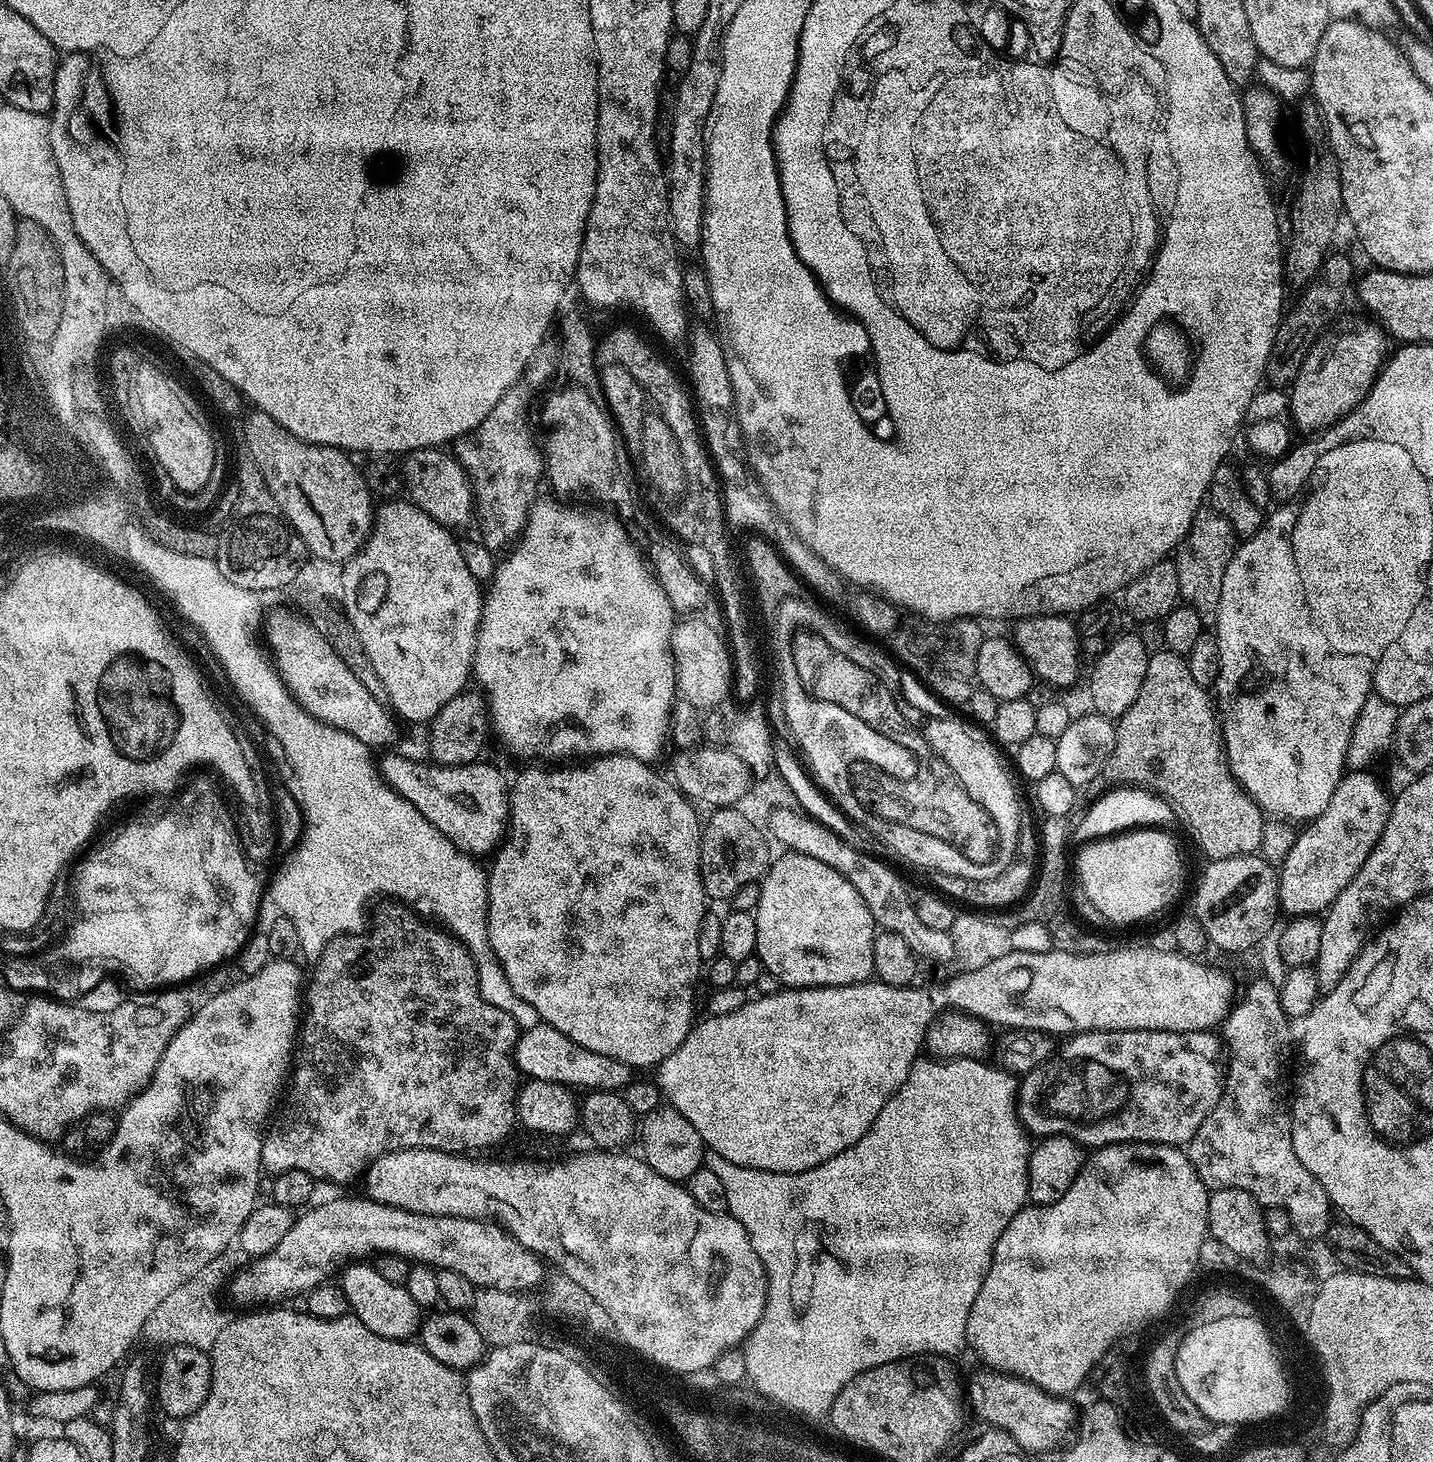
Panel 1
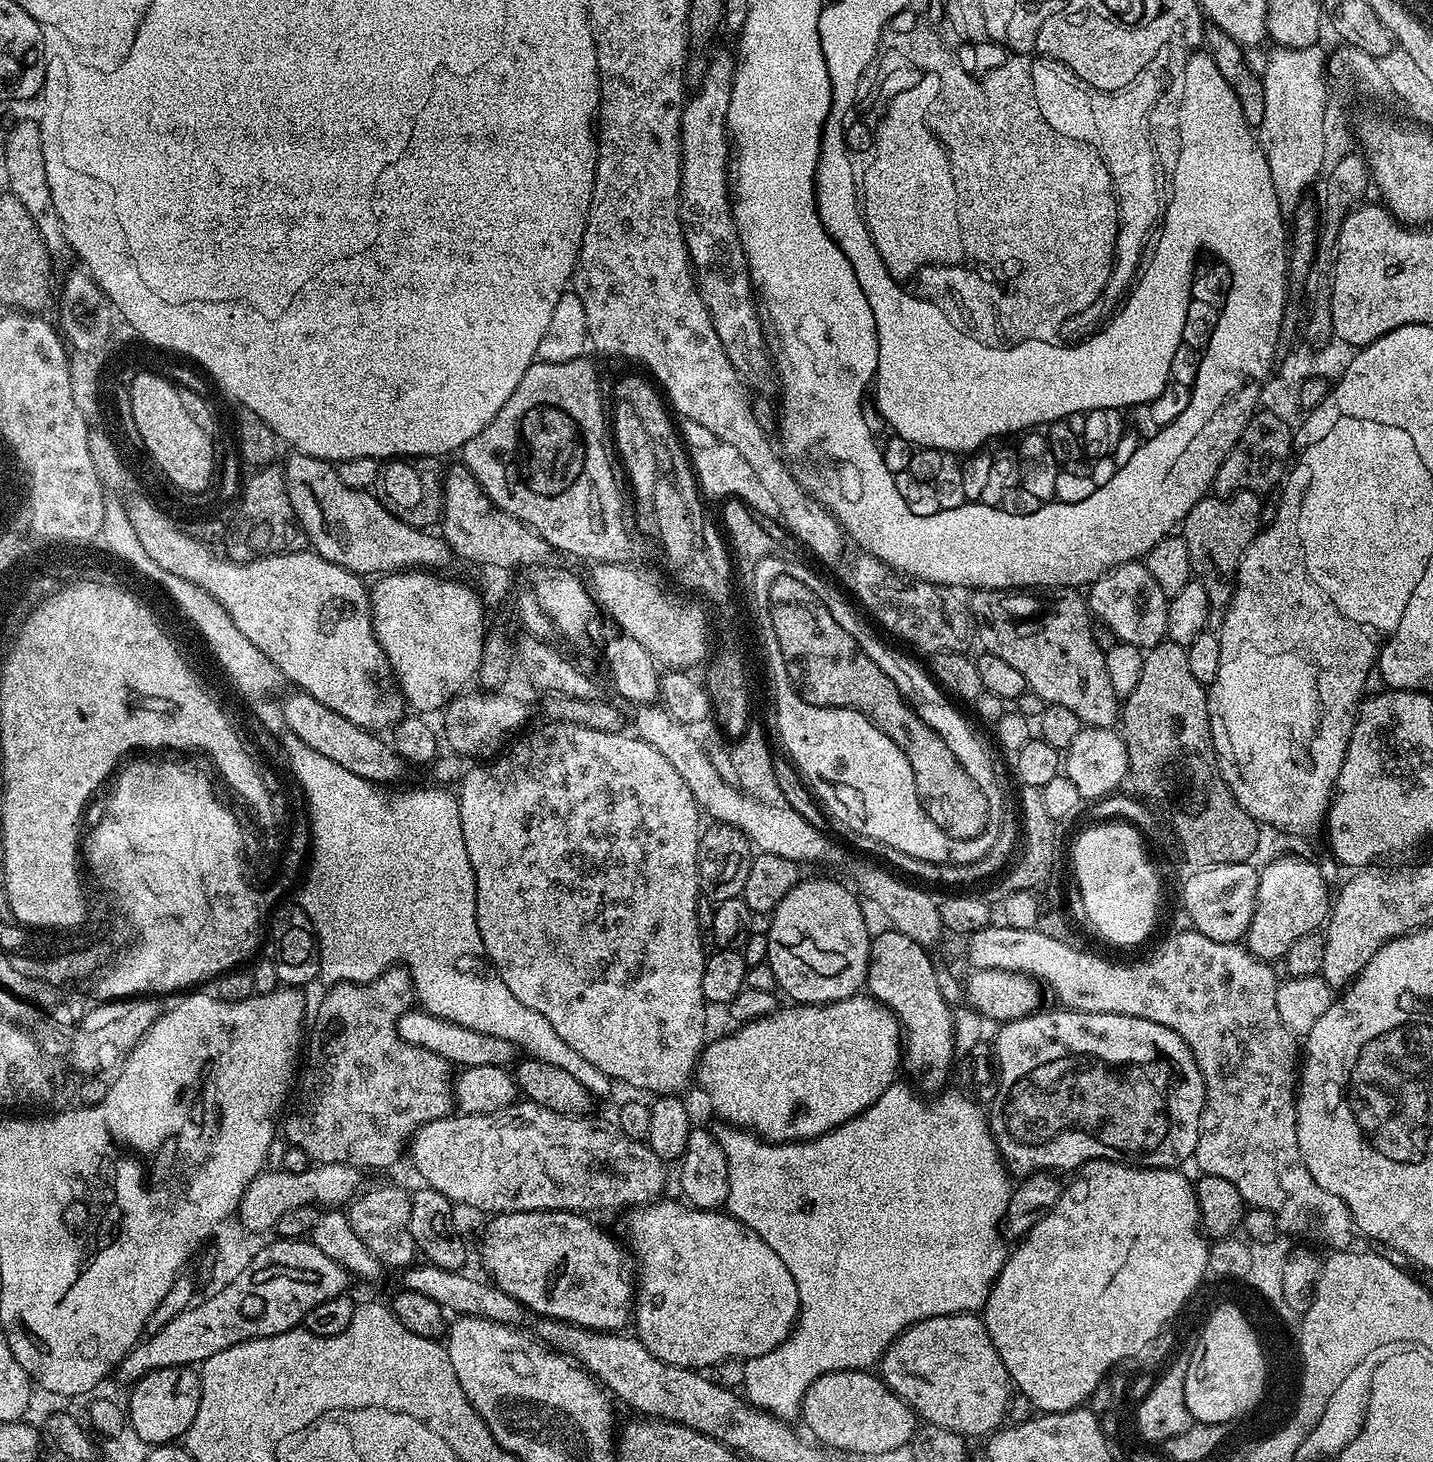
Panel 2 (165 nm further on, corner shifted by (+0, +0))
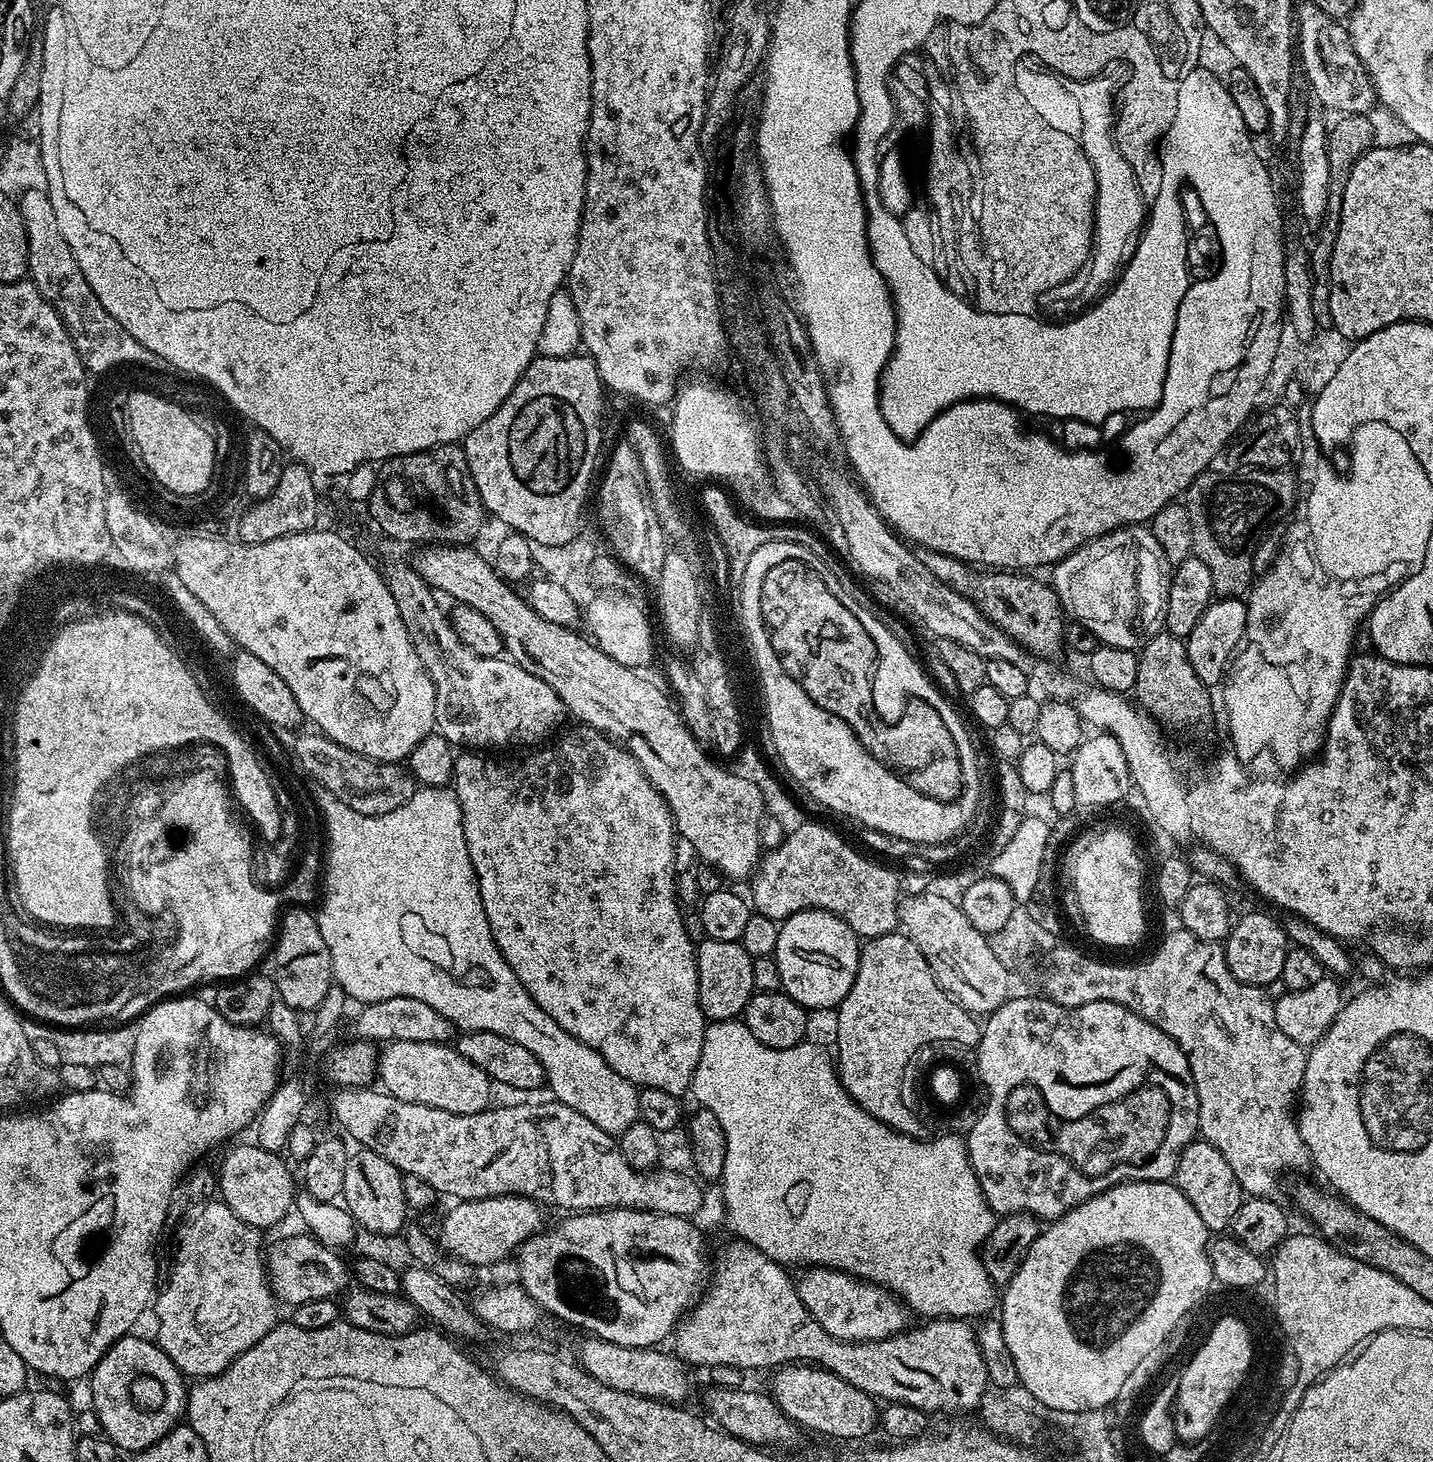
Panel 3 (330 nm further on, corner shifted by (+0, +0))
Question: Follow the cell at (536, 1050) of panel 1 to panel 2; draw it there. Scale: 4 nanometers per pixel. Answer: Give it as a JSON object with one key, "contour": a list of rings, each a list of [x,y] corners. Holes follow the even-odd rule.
{"contour":[[[423,1010],[404,1012],[402,1018],[398,1018],[396,1029],[400,1037],[410,1046],[430,1050],[441,1056],[443,1060],[448,1061],[449,1065],[457,1066],[456,1064],[460,1064],[461,1069],[473,1068],[474,1066],[498,1066],[503,1068],[511,1065],[518,1056],[516,1045],[506,1042],[506,1038],[487,1036],[478,1030],[470,1030],[452,1020],[446,1020],[442,1016],[435,1016]]]}

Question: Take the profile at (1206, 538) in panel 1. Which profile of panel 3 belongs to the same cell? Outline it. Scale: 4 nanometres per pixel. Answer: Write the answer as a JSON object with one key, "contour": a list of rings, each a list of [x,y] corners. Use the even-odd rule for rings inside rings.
{"contour":[[[1251,470],[1239,476],[1196,476],[1194,482],[1183,493],[1183,503],[1188,505],[1190,526],[1192,527],[1192,550],[1195,556],[1210,570],[1214,578],[1214,592],[1220,598],[1240,598],[1251,589],[1254,583],[1252,555],[1256,549],[1264,527],[1271,522],[1272,516],[1280,520],[1289,515],[1296,507],[1297,477],[1288,470]]]}

